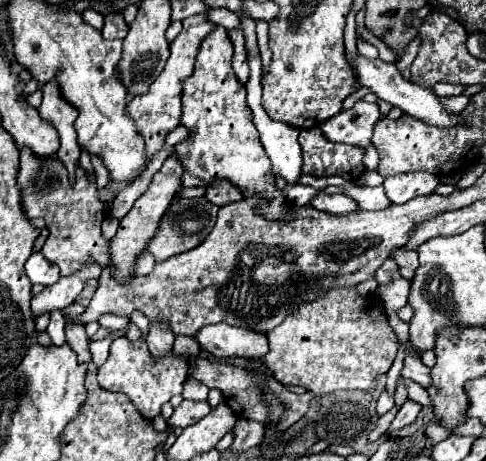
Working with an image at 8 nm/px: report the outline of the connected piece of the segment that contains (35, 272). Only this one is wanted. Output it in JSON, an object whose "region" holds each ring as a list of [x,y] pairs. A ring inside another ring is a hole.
{"region":[[[41,252],[31,254],[31,258],[25,262],[25,272],[33,284],[41,286],[51,286],[59,280],[57,264],[49,262],[45,256],[41,256]]]}

